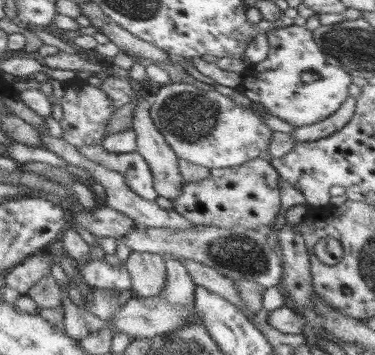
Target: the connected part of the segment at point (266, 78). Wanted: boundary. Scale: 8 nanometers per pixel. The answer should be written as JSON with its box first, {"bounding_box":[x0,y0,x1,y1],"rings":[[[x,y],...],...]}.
{"bounding_box":[236,26,352,127],"rings":[[[305,26],[298,27],[276,27],[266,32],[265,37],[269,42],[269,53],[267,59],[261,63],[250,65],[244,71],[242,83],[236,88],[252,102],[260,103],[272,116],[302,127],[320,123],[330,118],[348,99],[352,76],[341,67],[330,65],[326,62],[321,48],[313,41],[313,33]]]}

